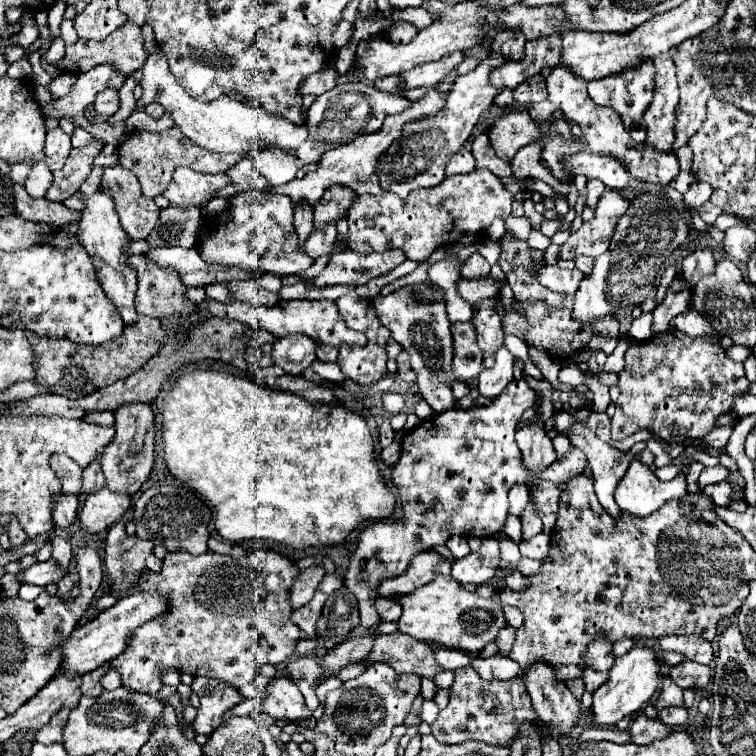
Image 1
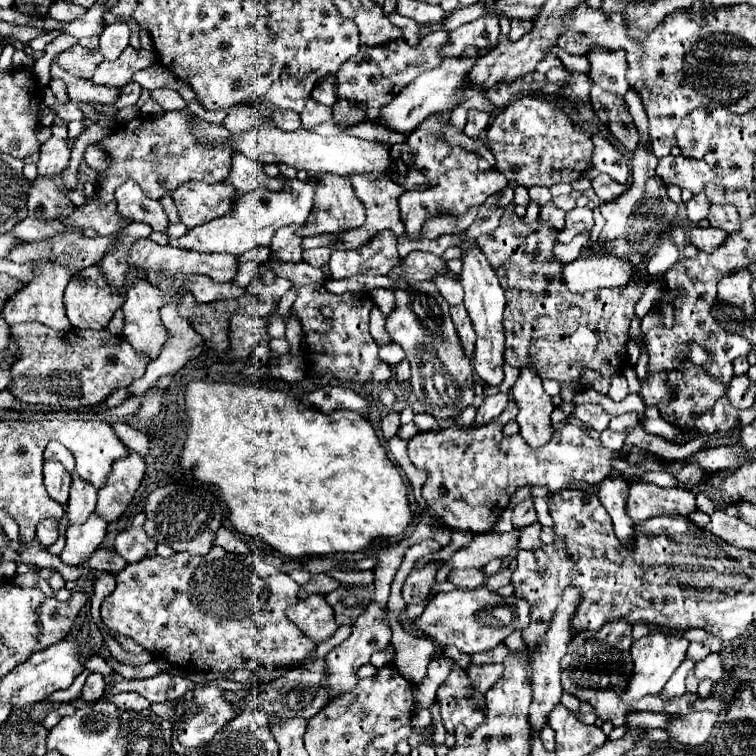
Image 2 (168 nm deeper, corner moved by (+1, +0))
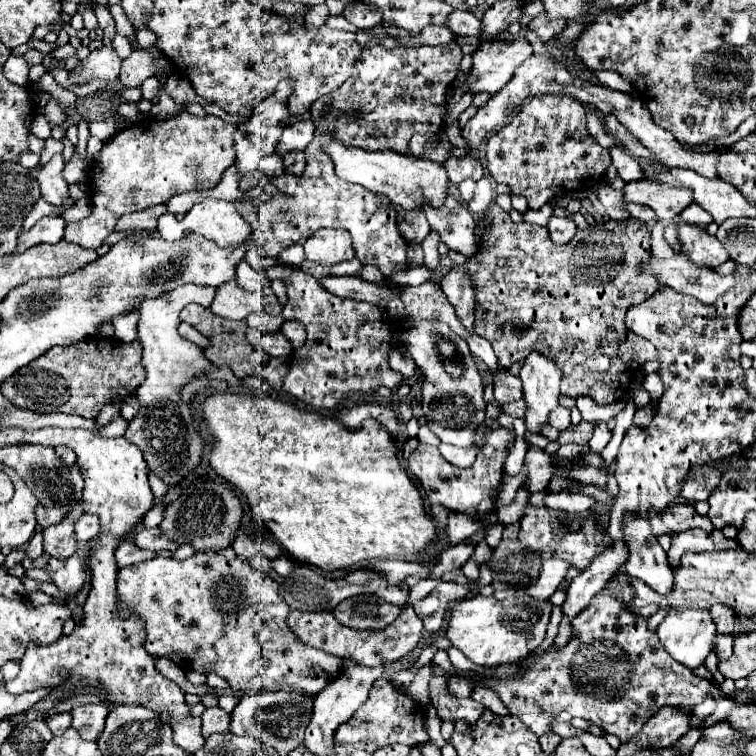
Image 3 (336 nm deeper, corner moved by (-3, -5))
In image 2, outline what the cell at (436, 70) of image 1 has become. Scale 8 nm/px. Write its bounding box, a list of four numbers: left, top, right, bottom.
[441,16,499,60]

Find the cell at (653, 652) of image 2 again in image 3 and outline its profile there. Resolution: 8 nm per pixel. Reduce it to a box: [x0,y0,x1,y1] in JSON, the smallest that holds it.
[657,611,717,669]

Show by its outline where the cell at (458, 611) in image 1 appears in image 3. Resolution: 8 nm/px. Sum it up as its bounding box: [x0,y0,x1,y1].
[447,595,553,665]

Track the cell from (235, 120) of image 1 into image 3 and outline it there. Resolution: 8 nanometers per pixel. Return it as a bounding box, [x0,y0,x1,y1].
[325,141,451,211]

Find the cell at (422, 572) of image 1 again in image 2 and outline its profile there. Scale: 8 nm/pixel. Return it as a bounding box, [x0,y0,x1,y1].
[445,532,517,570]

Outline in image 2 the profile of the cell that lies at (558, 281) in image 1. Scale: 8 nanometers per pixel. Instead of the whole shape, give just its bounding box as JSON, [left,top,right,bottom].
[563,256,631,292]

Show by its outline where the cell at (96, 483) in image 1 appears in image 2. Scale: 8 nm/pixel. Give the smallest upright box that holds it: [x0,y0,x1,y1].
[67,476,97,524]

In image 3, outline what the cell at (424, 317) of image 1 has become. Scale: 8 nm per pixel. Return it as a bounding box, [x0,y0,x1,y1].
[405,321,485,447]

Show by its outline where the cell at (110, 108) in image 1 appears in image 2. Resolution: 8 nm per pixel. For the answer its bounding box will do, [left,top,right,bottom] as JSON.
[115,82,141,110]

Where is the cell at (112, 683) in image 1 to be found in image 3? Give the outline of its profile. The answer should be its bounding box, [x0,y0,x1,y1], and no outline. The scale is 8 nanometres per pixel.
[71,703,109,741]

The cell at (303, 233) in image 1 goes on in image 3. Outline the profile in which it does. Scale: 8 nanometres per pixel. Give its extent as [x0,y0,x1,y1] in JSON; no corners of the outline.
[281,269,404,409]

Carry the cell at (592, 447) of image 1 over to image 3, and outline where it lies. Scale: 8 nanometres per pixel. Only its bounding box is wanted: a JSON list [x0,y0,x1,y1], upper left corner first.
[625,517,673,595]

